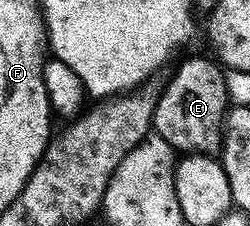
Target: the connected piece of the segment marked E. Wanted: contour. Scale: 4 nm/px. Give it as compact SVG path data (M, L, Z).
M191 57L188 61L181 62L176 67L171 82L164 87L163 94L158 94L155 102L154 132L163 136L175 151L183 155L215 155L223 148L224 117L229 110L227 79L224 70L212 61L206 61L203 57Z

